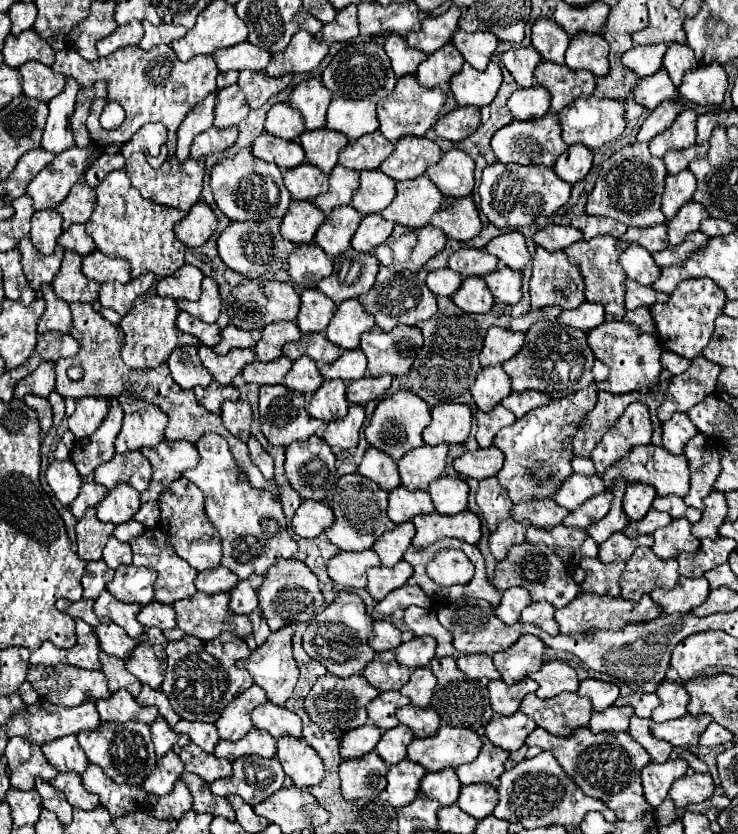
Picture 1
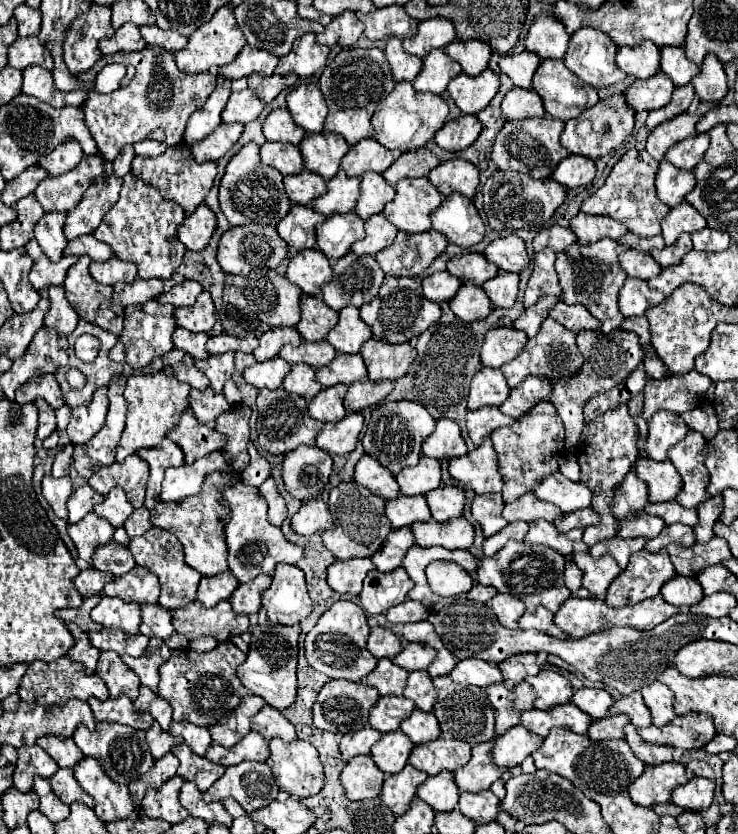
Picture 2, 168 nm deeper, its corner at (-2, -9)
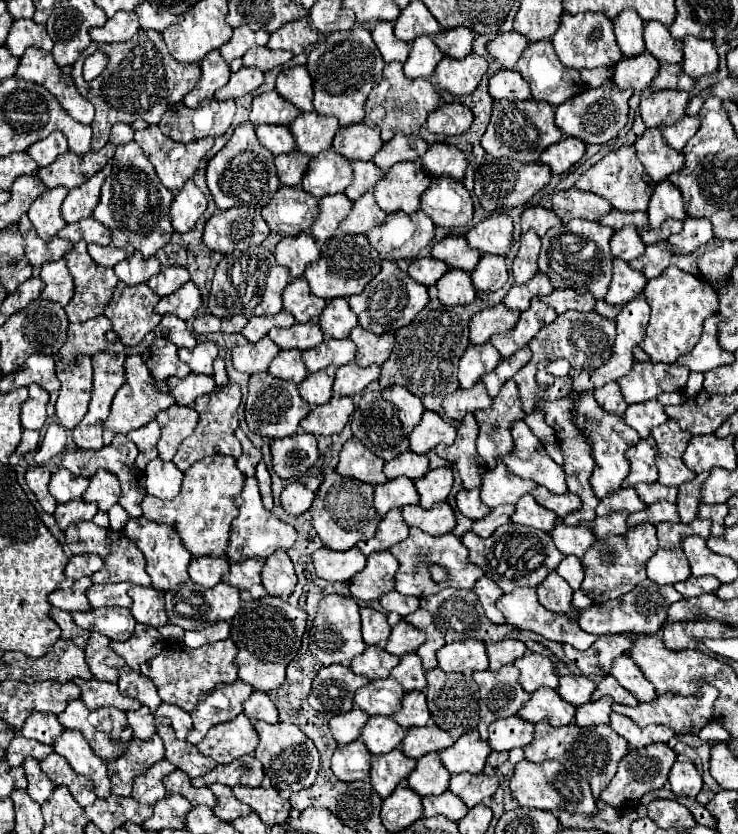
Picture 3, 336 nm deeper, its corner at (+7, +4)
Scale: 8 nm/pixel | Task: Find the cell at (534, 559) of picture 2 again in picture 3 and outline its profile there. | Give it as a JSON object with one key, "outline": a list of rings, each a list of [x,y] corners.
{"outline":[[[501,525],[487,539],[481,539],[473,535],[473,531],[467,531],[461,541],[469,549],[469,561],[481,567],[483,573],[501,587],[503,593],[509,593],[515,587],[537,587],[553,569],[557,569],[557,563],[565,559],[565,555],[553,545],[549,533],[527,525]]]}

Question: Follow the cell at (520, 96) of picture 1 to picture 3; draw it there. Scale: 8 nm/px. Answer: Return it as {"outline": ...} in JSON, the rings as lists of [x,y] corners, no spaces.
{"outline":[[[499,69],[489,79],[489,95],[493,99],[519,101],[519,99],[529,99],[531,91],[529,91],[529,83],[521,77],[519,71]]]}

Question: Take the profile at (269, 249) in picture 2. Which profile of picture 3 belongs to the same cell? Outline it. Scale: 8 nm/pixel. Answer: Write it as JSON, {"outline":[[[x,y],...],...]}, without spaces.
{"outline":[[[231,207],[227,211],[217,211],[207,219],[203,241],[211,251],[229,255],[235,249],[247,249],[263,243],[267,235],[269,227],[261,217],[261,209]]]}

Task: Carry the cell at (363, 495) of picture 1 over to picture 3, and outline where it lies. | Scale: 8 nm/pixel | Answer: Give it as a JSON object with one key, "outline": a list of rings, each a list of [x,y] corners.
{"outline":[[[337,471],[327,473],[323,477],[321,487],[317,489],[315,501],[311,505],[313,515],[313,527],[317,529],[317,535],[321,537],[323,545],[335,551],[347,551],[355,547],[359,541],[365,541],[373,537],[381,517],[373,507],[373,485],[357,481],[353,477],[339,475]]]}

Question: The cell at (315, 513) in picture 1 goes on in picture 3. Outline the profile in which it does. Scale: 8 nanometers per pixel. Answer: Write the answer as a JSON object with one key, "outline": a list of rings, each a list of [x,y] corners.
{"outline":[[[293,481],[281,493],[281,507],[291,515],[301,515],[311,507],[313,499],[315,495],[303,483]]]}

